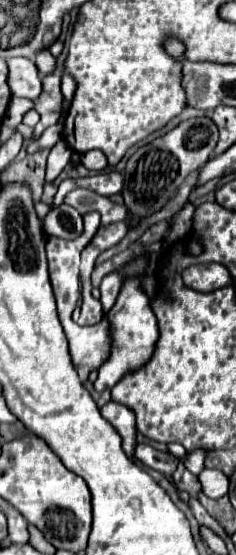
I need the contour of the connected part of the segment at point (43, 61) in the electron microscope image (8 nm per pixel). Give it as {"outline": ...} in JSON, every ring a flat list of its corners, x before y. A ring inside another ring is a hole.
{"outline":[[39,50,35,54,35,64,39,68,39,74,49,74,53,72,53,66,55,66,55,58,49,54,49,50],[41,52,43,52,43,58,41,58],[39,54,39,56,37,56]]}

